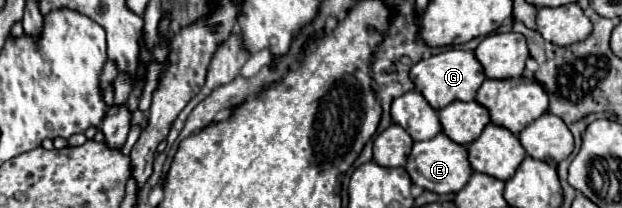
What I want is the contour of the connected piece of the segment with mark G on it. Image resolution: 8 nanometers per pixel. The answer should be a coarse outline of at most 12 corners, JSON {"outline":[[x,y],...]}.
{"outline":[[472,51],[416,63],[410,79],[430,107],[472,101],[486,77]]}

